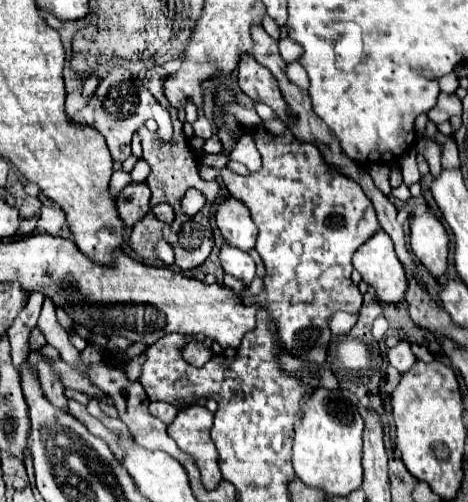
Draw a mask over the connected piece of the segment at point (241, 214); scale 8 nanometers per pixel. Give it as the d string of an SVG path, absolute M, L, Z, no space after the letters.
M228 197L216 211L216 225L222 231L224 239L240 249L240 251L252 251L256 245L258 229L252 223L252 217L248 215L248 209L238 199Z

